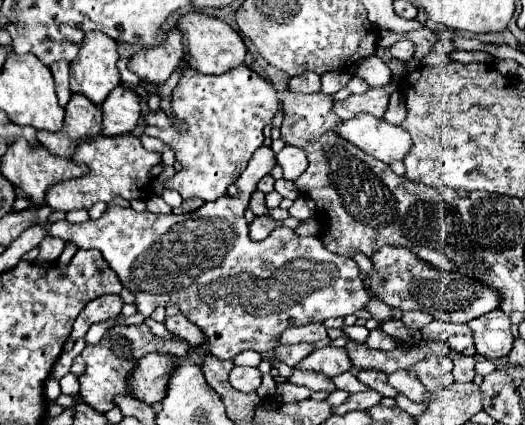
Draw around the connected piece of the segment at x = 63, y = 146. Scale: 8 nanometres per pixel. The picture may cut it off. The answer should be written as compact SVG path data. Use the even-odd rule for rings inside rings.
M73 94L65 106L65 122L59 132L39 132L39 142L55 156L71 158L79 140L91 140L101 132L101 110L81 94Z

